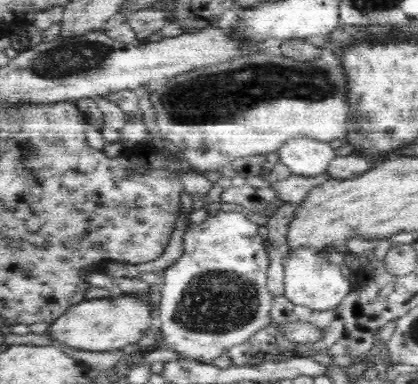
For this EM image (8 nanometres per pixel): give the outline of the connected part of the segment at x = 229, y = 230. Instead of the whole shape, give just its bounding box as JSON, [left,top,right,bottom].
[155,210,273,364]

